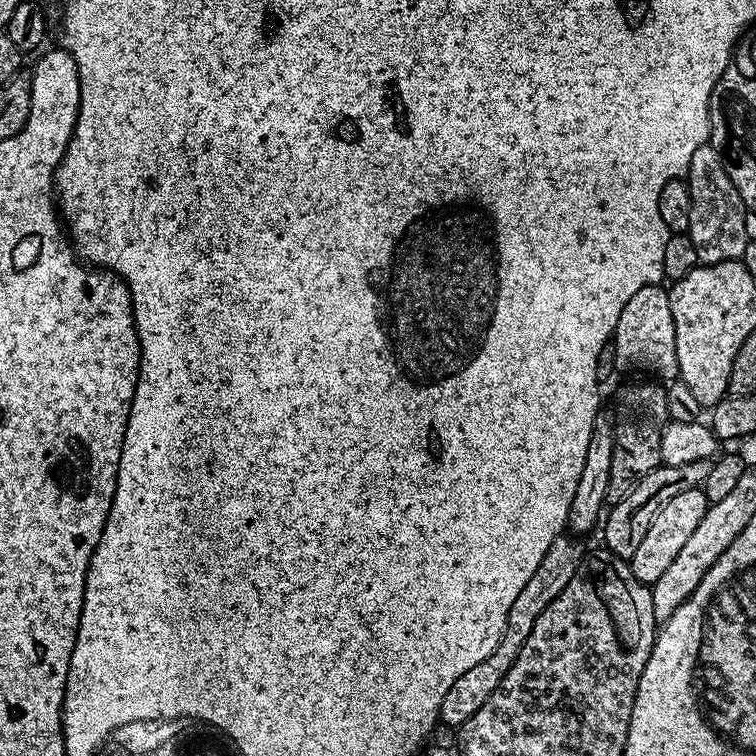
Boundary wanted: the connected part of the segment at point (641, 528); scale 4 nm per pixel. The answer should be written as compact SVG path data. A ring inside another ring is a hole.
M712 460L686 462L686 466L670 466L661 463L653 472L648 472L622 498L622 502L611 505L602 520L604 528L603 547L623 560L631 561L633 554L638 551L638 545L646 530L650 530L650 522L654 522L654 514L674 498L674 494L682 494L682 490L701 487L706 482L706 474L710 474Z

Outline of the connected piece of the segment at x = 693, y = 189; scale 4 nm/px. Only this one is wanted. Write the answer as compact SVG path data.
M711 143L698 146L698 150L694 150L694 158L690 158L690 166L686 173L686 183L692 203L690 226L686 235L693 242L699 263L717 264L727 260L740 260L749 242L746 234L746 209L734 182L730 182L730 174L726 174L726 166L722 166L722 158L718 158L718 150L712 147Z

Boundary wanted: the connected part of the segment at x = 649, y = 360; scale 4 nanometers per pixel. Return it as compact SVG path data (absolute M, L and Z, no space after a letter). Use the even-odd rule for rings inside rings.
M647 284L626 302L619 315L612 341L615 345L617 371L623 373L628 370L644 370L666 378L665 380L679 377L674 316L670 311L668 291L663 285Z

